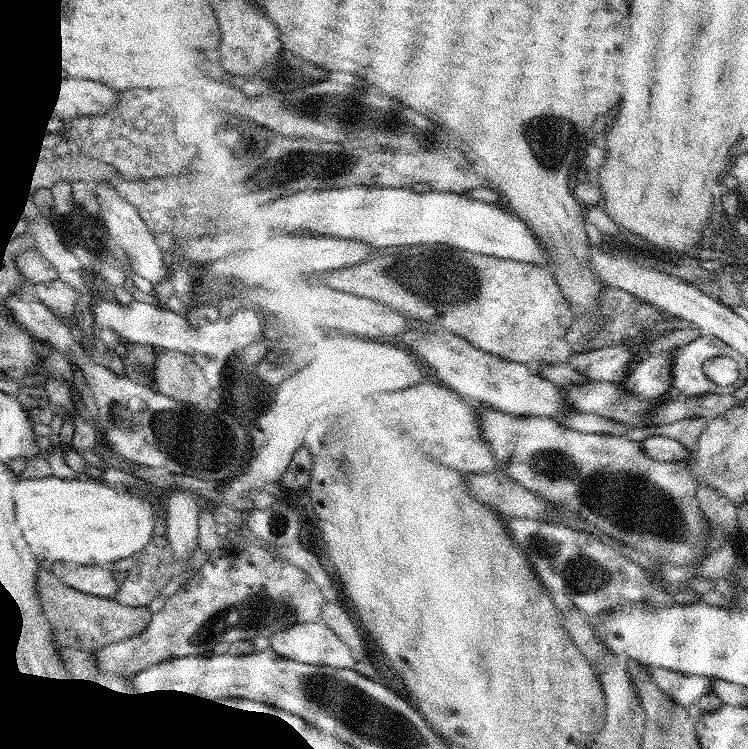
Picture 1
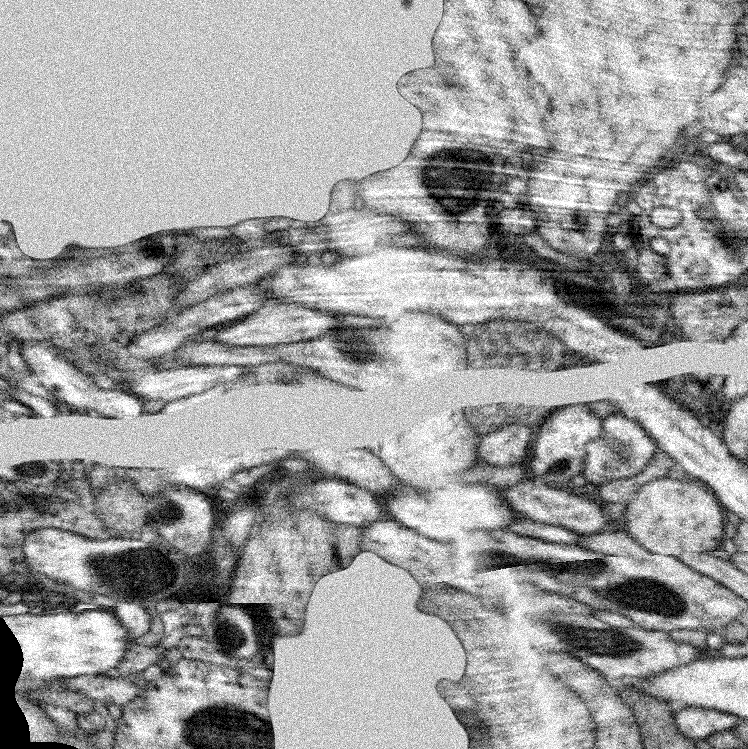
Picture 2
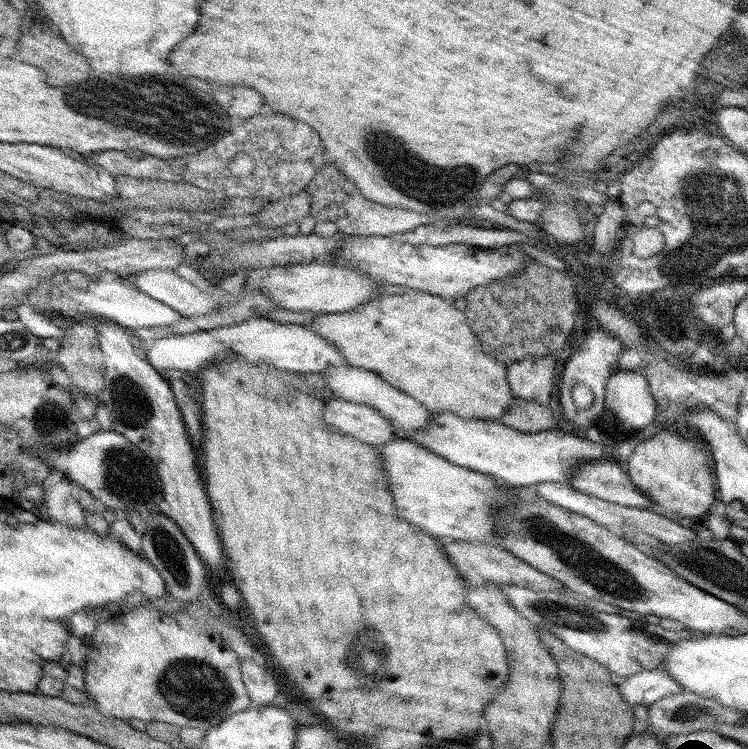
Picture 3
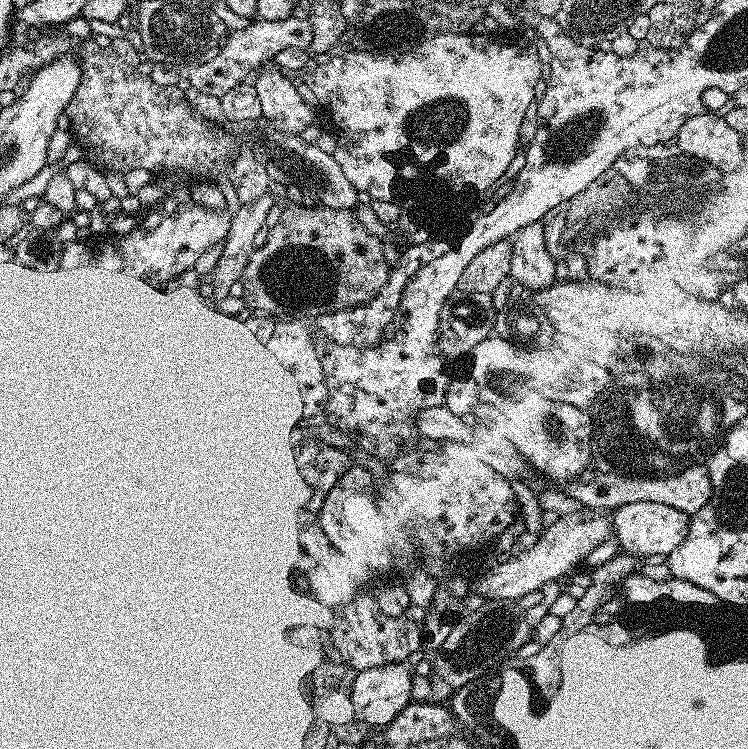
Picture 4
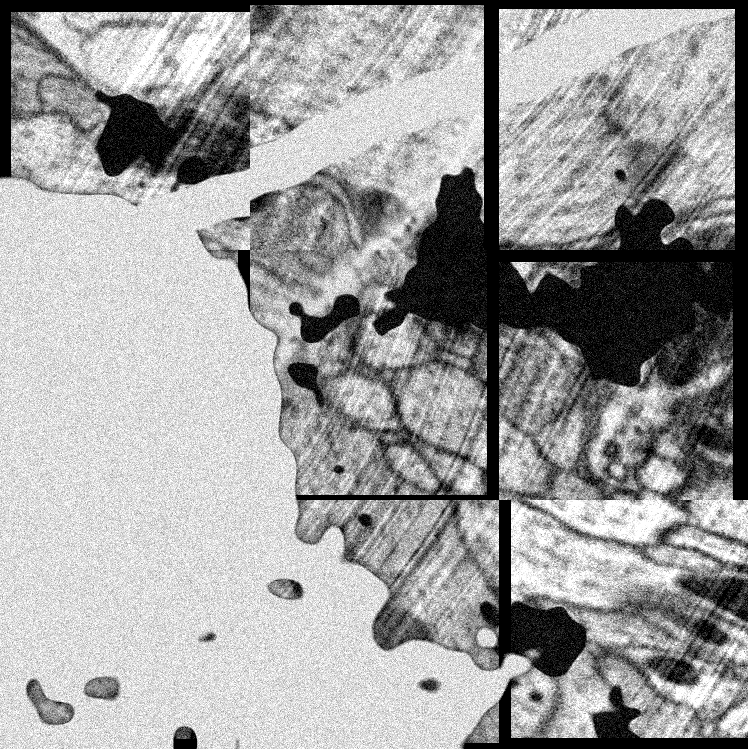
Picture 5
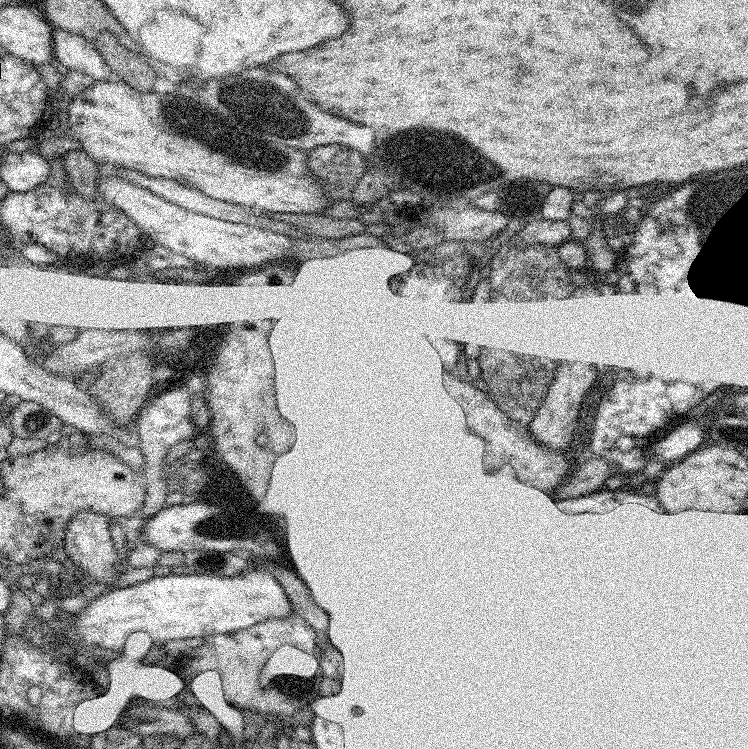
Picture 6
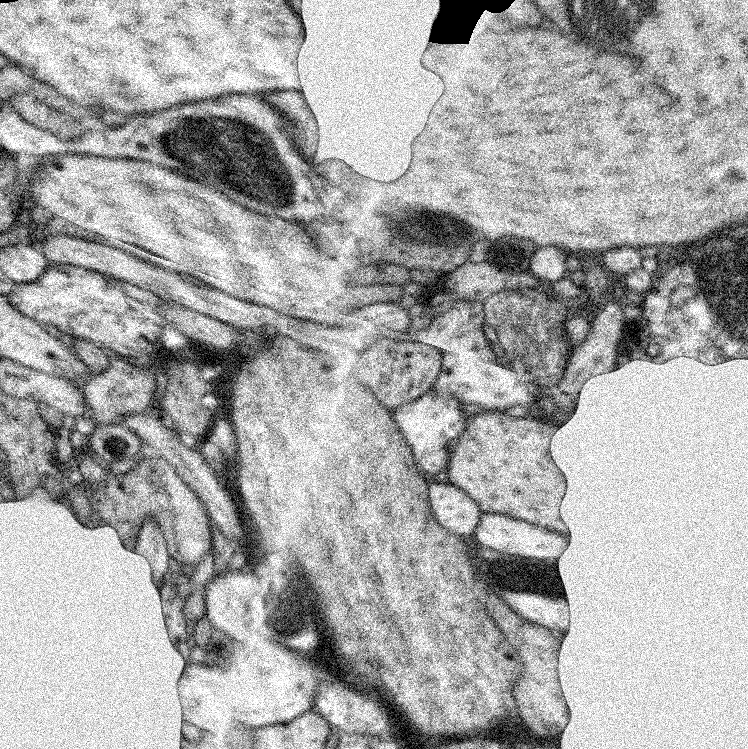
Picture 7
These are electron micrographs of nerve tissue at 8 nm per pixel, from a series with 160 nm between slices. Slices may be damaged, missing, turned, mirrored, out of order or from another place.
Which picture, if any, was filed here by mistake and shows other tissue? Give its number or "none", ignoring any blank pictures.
4

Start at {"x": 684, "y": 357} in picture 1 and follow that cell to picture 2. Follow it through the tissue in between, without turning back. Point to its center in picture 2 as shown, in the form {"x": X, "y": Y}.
{"x": 625, "y": 450}

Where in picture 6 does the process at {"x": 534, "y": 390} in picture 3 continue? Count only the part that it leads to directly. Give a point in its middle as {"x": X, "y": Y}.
{"x": 552, "y": 426}

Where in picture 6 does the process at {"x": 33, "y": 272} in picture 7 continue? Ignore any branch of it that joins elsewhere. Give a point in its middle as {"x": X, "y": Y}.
{"x": 23, "y": 172}

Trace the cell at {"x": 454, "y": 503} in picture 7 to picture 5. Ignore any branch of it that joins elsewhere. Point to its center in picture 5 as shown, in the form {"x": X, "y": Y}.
{"x": 406, "y": 461}

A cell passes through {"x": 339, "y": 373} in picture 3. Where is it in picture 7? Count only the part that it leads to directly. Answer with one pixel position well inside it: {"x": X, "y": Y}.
{"x": 499, "y": 532}

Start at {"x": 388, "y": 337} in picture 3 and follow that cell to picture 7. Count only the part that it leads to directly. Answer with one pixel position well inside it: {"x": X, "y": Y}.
{"x": 522, "y": 468}

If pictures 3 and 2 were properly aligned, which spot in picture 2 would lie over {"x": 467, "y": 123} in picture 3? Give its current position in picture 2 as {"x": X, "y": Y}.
{"x": 477, "y": 106}

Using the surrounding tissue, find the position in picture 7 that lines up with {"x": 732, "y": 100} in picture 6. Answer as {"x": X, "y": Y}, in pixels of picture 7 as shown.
{"x": 719, "y": 129}

